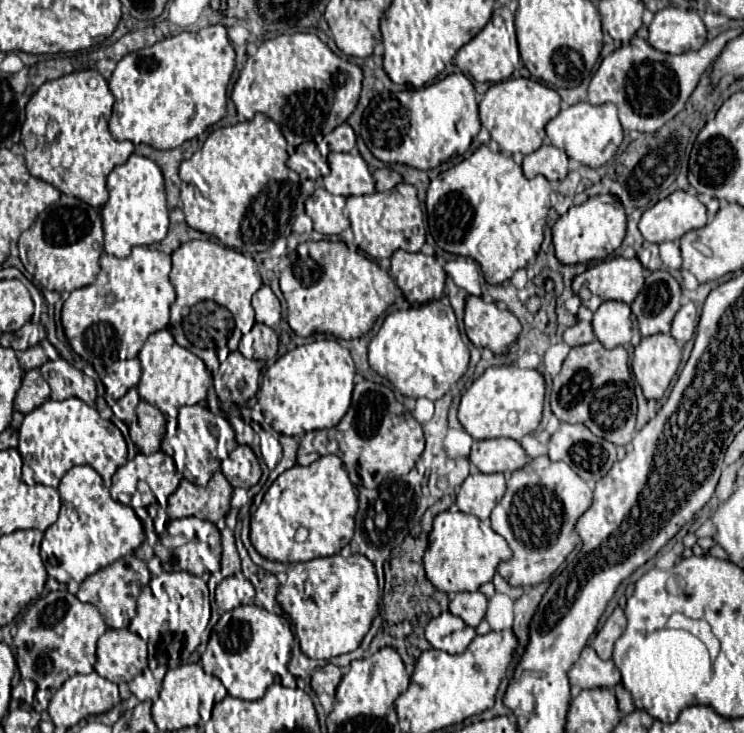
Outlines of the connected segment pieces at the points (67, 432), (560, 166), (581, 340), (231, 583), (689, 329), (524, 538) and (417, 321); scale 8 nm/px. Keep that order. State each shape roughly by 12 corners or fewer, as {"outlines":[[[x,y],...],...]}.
{"outlines":[[[77,397],[27,413],[17,451],[27,485],[57,487],[89,465],[109,487],[127,463],[111,421]],[[541,145],[523,159],[527,179],[545,175],[559,181],[567,175],[567,155]],[[577,321],[563,333],[569,347],[595,339],[591,323]],[[243,575],[225,577],[215,589],[221,611],[253,603],[255,589]],[[687,301],[671,323],[671,335],[687,343],[699,323],[693,301]],[[539,455],[491,513],[509,585],[547,581],[579,543],[593,491]],[[451,305],[389,313],[369,365],[441,399],[469,365]]]}

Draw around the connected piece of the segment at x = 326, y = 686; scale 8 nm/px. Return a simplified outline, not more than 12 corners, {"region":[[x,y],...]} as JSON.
{"region":[[327,663],[313,673],[311,687],[319,693],[335,695],[343,673]]}

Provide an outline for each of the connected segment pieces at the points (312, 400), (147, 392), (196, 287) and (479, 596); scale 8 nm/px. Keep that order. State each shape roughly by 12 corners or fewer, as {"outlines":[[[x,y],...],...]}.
{"outlines":[[[333,339],[263,376],[257,401],[281,435],[335,427],[355,365]],[[167,329],[139,353],[137,393],[177,421],[207,397],[205,363]],[[209,239],[173,251],[171,331],[195,303],[255,325],[263,283],[253,257]],[[481,591],[457,593],[449,611],[477,627],[487,611]]]}

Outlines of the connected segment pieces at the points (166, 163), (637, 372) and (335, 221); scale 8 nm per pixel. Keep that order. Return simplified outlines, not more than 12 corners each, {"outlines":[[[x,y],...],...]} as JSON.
{"outlines":[[[151,149],[153,159],[167,181],[169,209],[179,205],[177,171],[183,151]],[[671,335],[643,337],[631,369],[661,399],[681,363]],[[317,187],[305,201],[313,229],[337,235],[349,227],[345,197]]]}

